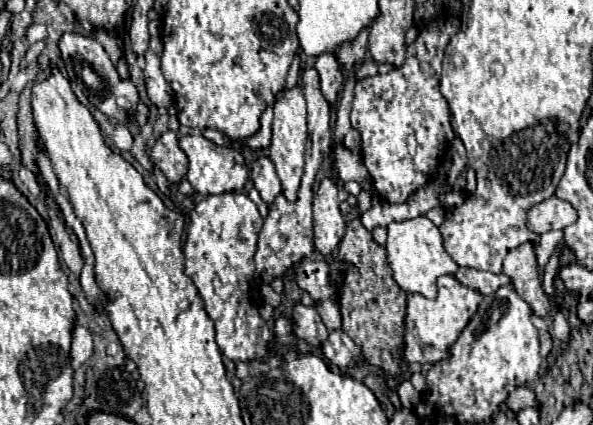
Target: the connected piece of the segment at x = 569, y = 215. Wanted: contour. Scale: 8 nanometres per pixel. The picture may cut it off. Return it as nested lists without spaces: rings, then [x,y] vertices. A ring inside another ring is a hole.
[[[557,196],[543,200],[541,204],[535,204],[529,210],[529,228],[537,234],[549,232],[549,230],[563,230],[569,224],[577,220],[577,210],[573,206]]]

